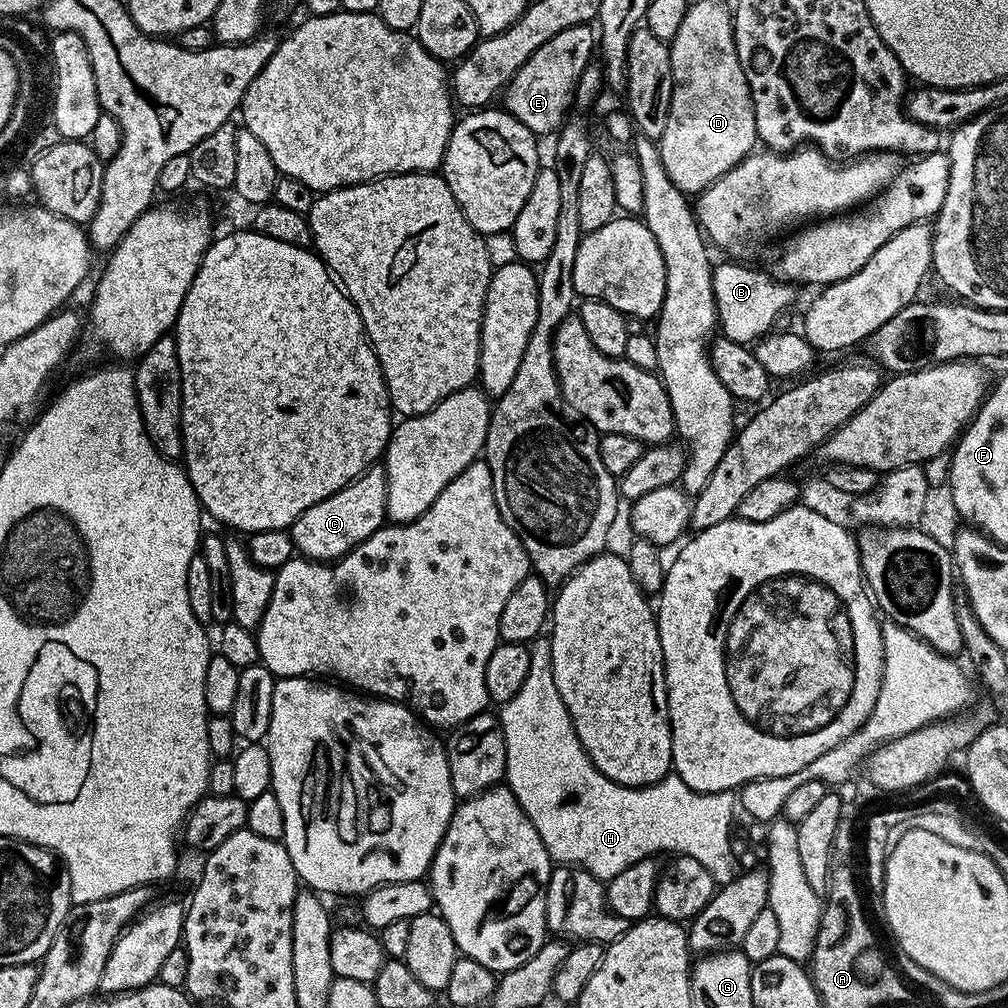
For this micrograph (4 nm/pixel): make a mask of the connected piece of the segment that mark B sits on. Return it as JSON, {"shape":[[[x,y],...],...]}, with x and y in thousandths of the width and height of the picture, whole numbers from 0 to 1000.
{"shape":[[[711,261],[707,265],[708,300],[713,313],[712,325],[717,336],[739,343],[745,342],[767,328],[769,321],[766,320],[789,300],[791,287],[787,283],[771,278],[763,271],[762,274],[750,266],[741,266],[738,262]]]}

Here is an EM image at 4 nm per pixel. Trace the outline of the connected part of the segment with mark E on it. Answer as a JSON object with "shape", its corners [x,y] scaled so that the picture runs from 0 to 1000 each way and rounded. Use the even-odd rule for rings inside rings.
{"shape":[[[586,25],[563,27],[540,42],[518,63],[498,91],[499,106],[511,119],[518,121],[529,134],[549,132],[558,122],[563,105],[566,106],[570,87],[577,69],[591,50],[591,34]]]}

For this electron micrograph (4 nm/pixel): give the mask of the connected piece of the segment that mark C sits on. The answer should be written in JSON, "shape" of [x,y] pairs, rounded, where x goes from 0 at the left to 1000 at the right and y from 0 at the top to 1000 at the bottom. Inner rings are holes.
{"shape":[[[370,462],[360,472],[349,476],[339,486],[327,494],[308,502],[290,519],[288,531],[293,544],[299,553],[314,558],[332,558],[344,548],[355,543],[360,536],[382,523],[383,490],[385,473],[380,463]]]}

